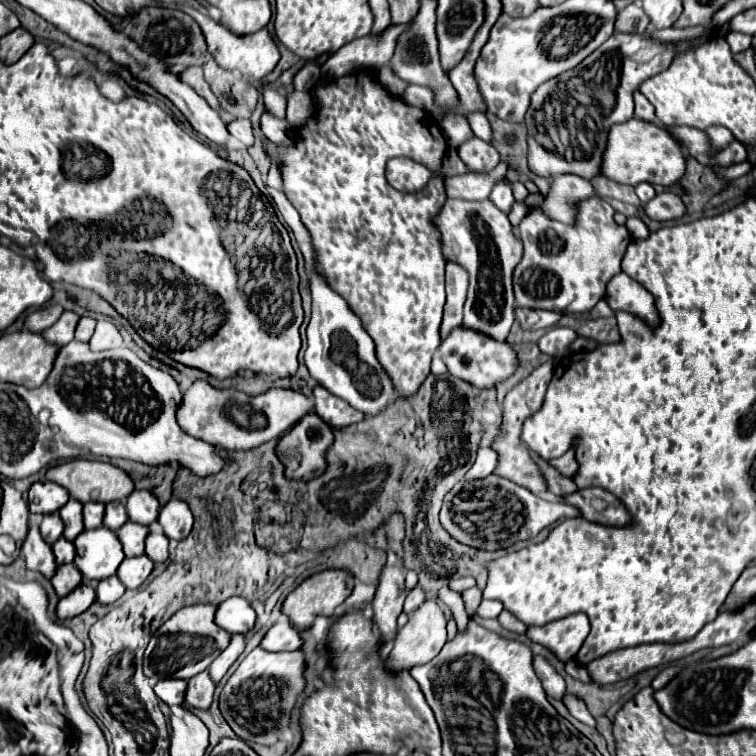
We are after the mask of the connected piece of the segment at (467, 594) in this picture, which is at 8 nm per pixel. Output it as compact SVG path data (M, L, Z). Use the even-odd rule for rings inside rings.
M475 586L462 591L461 595L463 597L468 616L473 616L482 601L482 591L477 586Z

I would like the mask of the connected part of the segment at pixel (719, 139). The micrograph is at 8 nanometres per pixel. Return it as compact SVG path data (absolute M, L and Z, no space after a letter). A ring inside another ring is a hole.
M722 126L710 127L706 132L711 145L711 153L716 153L719 149L734 140L732 133Z

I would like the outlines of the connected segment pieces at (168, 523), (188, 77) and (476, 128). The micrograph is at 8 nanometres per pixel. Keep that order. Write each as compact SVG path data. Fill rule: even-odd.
M171 499L169 503L165 503L161 507L161 513L159 513L159 519L157 523L163 527L165 535L169 539L185 539L189 533L191 533L191 525L193 525L193 517L191 517L191 511L185 513L185 503L183 501L177 501L177 499ZM179 507L183 509L179 513Z
M189 67L189 69L181 75L181 79L183 79L187 85L191 85L191 87L201 95L201 97L205 97L205 99L207 99L207 103L209 103L215 111L219 111L219 109L221 109L221 105L219 105L217 97L213 95L213 91L209 89L207 81L203 79L203 69L201 69L201 67Z
M467 115L469 123L471 123L471 129L475 133L475 137L491 143L491 125L487 121L485 115Z

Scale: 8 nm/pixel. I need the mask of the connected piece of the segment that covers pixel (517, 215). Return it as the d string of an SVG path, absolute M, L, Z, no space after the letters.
M514 202L508 217L516 233L518 232L517 228L520 222L522 221L523 217L528 213L528 211L529 208L524 202Z

